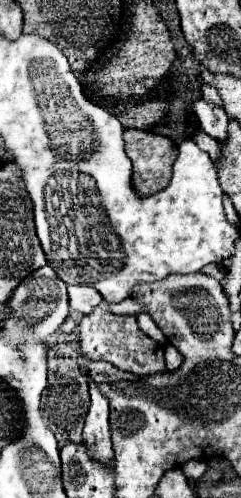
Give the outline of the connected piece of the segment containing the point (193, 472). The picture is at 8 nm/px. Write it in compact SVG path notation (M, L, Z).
M190 460L181 466L183 473L188 480L198 480L206 472L207 464L201 460Z

